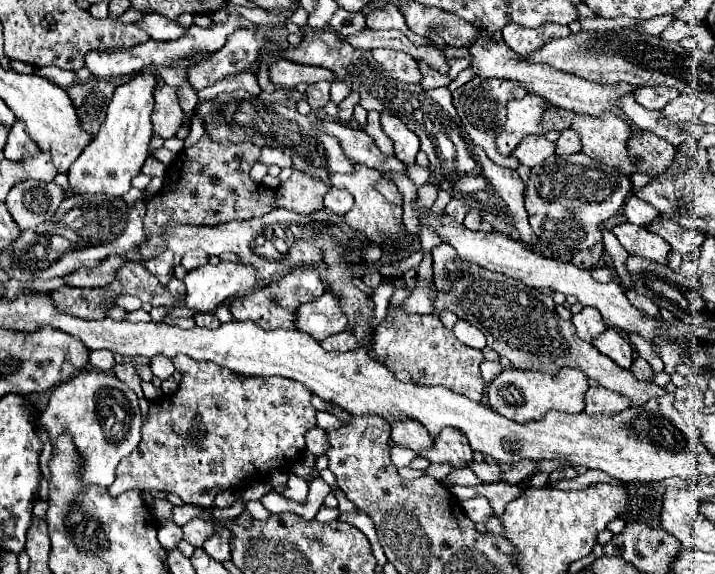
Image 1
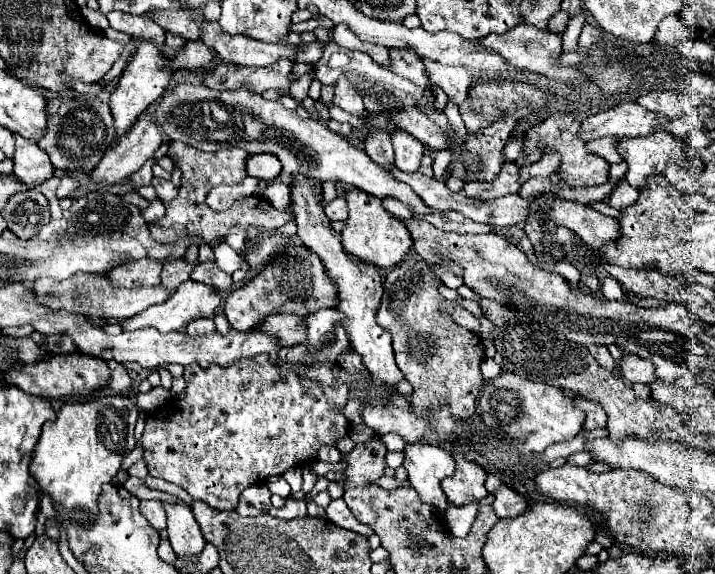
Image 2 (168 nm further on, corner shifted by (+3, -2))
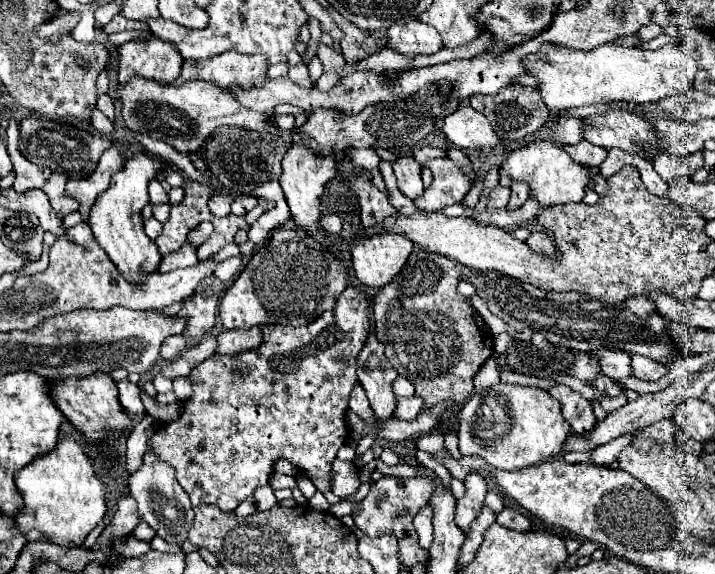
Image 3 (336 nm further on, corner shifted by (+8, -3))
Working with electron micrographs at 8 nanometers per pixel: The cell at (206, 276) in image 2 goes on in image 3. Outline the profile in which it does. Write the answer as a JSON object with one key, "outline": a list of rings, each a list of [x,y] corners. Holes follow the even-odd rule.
{"outline":[[[208,276],[208,280],[202,280],[192,300],[188,300],[184,310],[180,312],[180,318],[186,318],[186,328],[182,336],[198,340],[210,334],[216,322],[216,306],[220,304],[222,296],[224,296],[224,284],[216,276]]]}

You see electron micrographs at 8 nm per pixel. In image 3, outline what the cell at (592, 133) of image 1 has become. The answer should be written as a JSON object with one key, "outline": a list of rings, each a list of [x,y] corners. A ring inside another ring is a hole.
{"outline":[[[532,142],[530,146],[524,146],[520,150],[514,150],[506,156],[506,160],[500,166],[502,172],[506,172],[516,182],[526,182],[530,186],[530,198],[534,198],[542,208],[556,206],[556,204],[568,204],[568,202],[580,202],[584,198],[584,188],[592,182],[590,170],[582,164],[576,164],[562,146],[554,142]]]}

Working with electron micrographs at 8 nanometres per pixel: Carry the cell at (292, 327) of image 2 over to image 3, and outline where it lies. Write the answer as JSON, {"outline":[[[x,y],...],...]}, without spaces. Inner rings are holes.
{"outline":[[[262,328],[248,330],[226,330],[216,338],[216,354],[218,356],[238,356],[246,350],[258,348],[262,340]]]}

